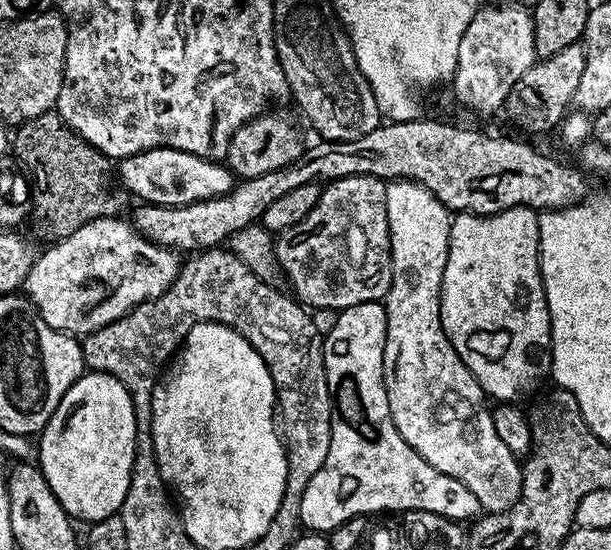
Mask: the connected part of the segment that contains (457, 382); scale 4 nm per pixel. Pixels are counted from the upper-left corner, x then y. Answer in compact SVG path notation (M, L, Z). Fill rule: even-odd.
M403 179L386 184L386 213L392 258L392 286L384 297L384 386L392 422L400 438L404 438L404 442L408 442L408 446L412 446L412 450L424 458L424 462L468 486L468 490L476 494L479 509L483 513L507 512L522 499L522 464L519 457L514 456L512 450L508 450L508 446L504 446L504 441L496 435L496 426L492 426L494 413L486 393L476 382L472 370L464 366L452 342L448 342L442 333L440 298L444 266L448 266L452 213L442 205L440 198L436 198L436 194L432 194L432 190L417 184L415 180Z

